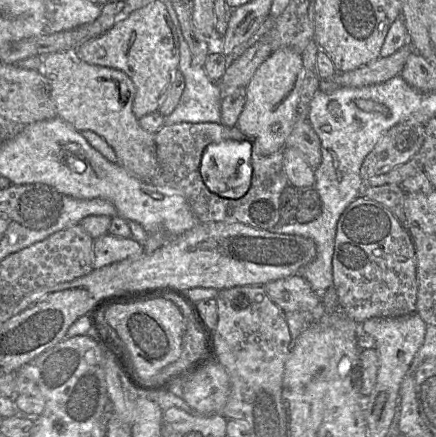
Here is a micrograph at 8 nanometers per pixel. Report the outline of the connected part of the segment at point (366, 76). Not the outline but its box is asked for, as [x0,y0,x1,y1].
[319,44,413,94]

